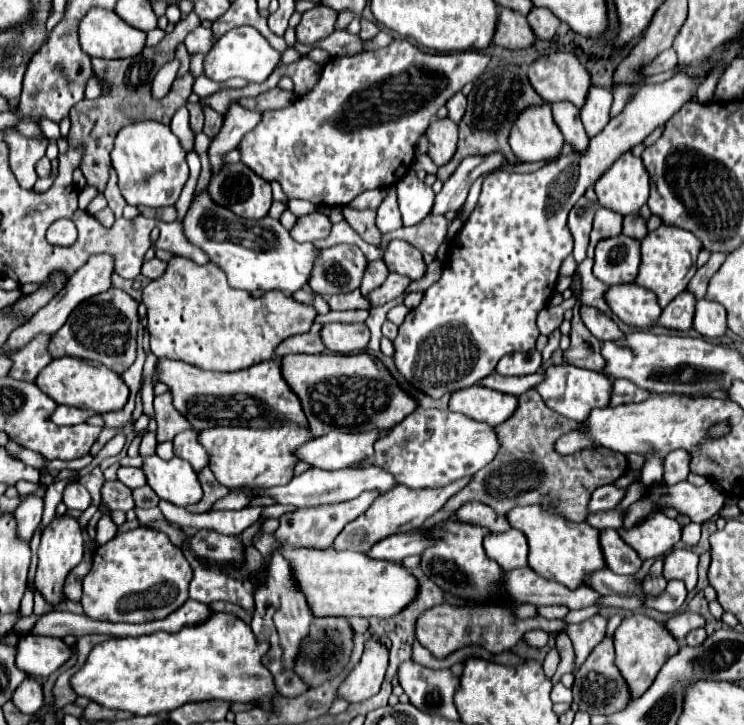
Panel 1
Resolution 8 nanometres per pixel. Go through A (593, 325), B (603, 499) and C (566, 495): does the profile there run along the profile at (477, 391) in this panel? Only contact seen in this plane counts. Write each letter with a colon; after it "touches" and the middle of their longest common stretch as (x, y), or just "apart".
A: apart
B: apart
C: touches (511, 416)

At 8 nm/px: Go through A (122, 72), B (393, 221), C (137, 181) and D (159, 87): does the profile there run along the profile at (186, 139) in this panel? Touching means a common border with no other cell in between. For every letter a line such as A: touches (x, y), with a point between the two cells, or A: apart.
A: touches (175, 112)
B: apart
C: touches (177, 139)
D: apart

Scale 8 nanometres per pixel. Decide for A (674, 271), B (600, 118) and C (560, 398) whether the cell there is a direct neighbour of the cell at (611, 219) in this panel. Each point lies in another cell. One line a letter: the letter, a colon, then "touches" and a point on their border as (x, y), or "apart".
A: apart
B: apart
C: apart

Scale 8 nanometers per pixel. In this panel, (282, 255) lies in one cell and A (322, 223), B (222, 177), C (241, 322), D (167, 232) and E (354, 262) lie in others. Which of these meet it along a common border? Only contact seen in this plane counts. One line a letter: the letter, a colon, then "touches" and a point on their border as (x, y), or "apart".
A: touches (299, 241)
B: touches (231, 209)
C: touches (226, 278)
D: touches (192, 243)
E: touches (313, 265)

